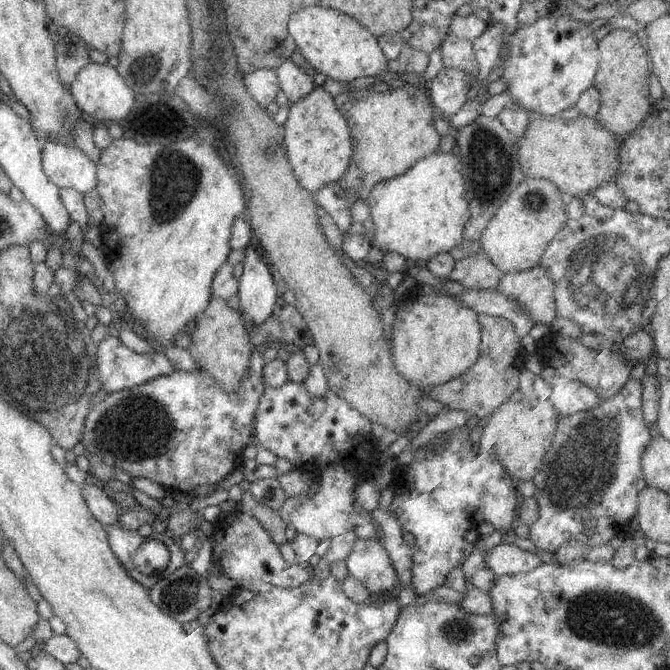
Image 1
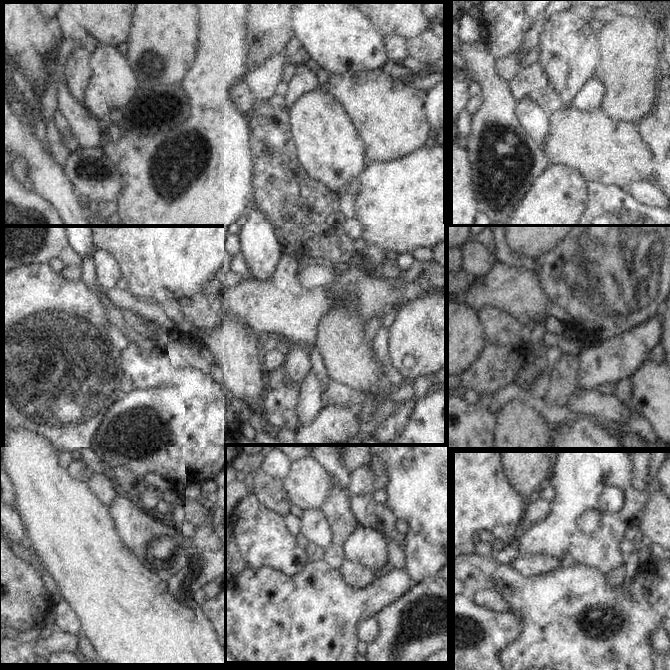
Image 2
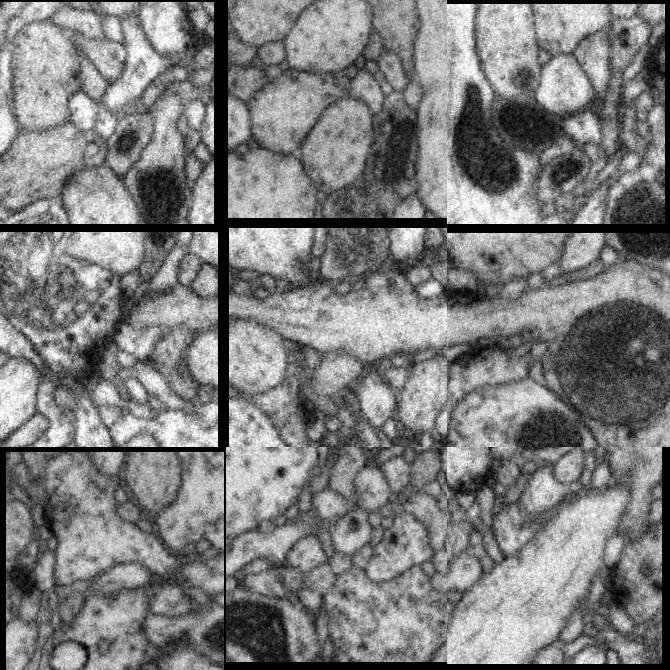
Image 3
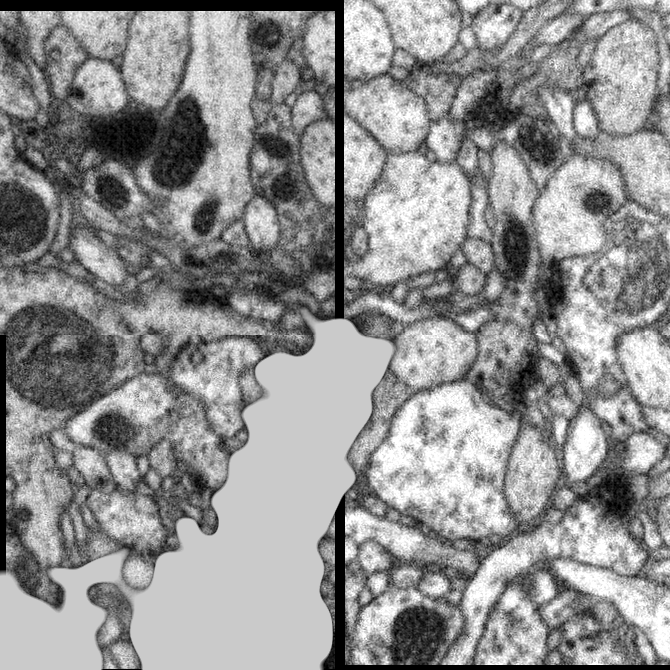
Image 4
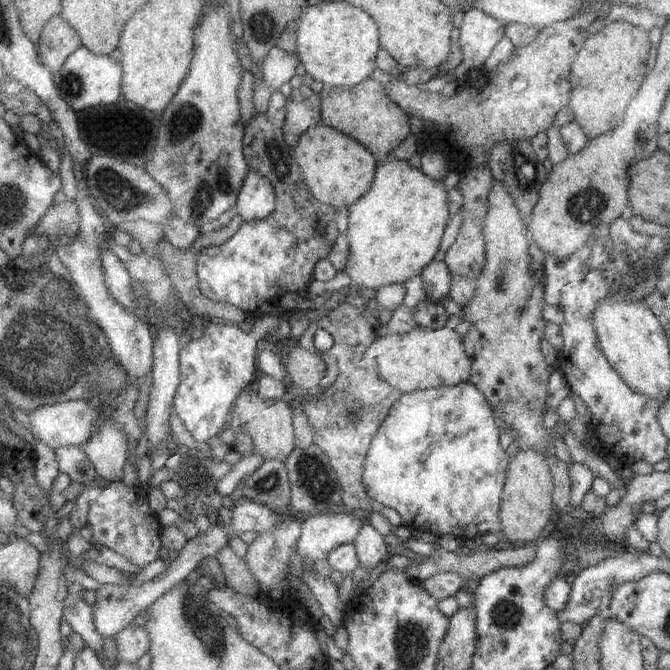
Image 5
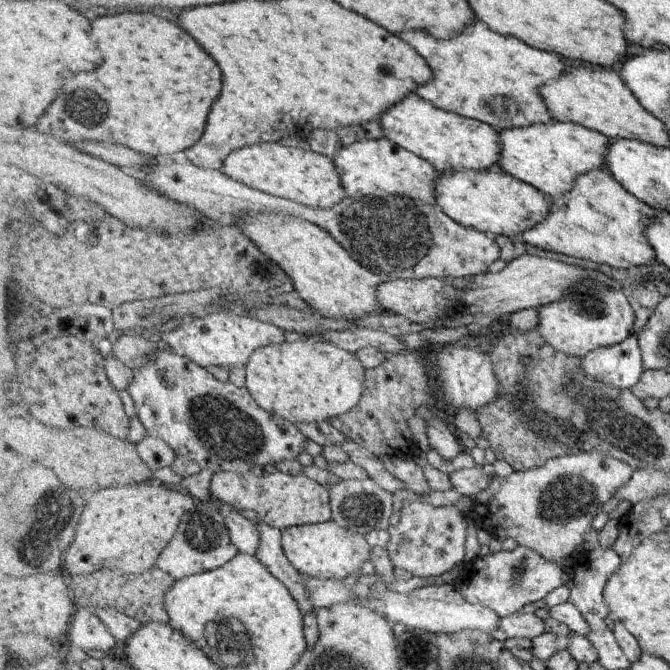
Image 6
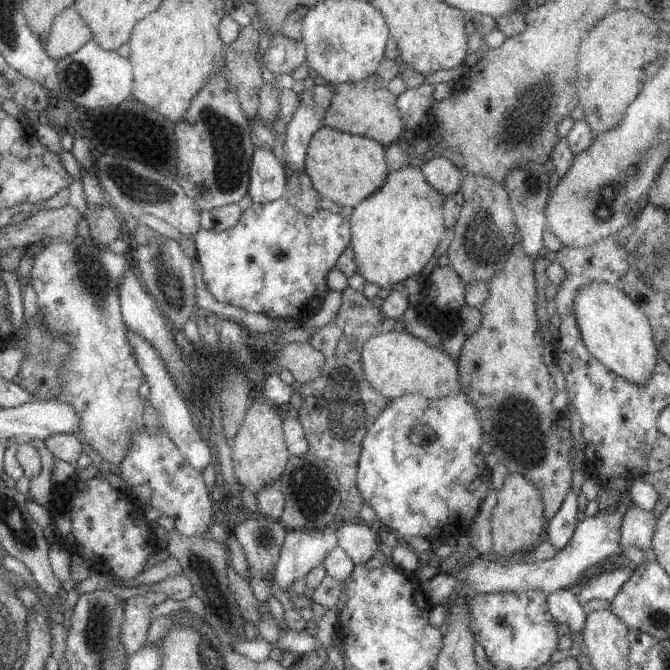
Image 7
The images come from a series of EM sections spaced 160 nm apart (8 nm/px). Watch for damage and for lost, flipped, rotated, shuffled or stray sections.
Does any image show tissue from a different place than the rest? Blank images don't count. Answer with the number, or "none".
6

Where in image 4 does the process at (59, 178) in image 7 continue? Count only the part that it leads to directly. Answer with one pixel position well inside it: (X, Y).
(14, 212)

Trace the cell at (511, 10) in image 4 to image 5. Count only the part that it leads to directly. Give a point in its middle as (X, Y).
(479, 33)

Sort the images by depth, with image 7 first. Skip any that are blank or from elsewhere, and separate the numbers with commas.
7, 5, 4, 3, 2, 1

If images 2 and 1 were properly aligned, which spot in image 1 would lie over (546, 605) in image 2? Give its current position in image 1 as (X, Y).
(546, 602)

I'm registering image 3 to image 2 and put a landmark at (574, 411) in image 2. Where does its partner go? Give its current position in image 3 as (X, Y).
(89, 425)

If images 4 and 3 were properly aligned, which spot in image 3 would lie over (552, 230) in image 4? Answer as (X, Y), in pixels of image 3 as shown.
(120, 239)

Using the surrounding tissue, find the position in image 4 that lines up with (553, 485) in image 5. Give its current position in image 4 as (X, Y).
(555, 483)

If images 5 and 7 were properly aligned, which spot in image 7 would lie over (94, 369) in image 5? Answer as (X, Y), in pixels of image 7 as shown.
(101, 366)

